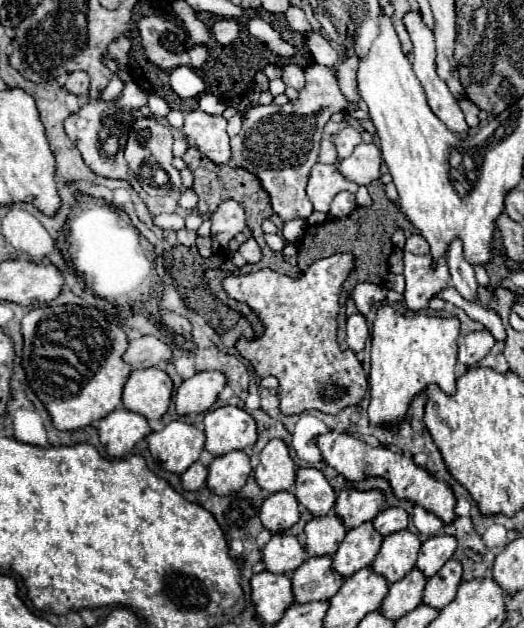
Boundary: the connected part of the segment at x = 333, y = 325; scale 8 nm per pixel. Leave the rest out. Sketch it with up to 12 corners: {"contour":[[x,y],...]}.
{"contour":[[353,253],[299,277],[228,275],[265,325],[237,351],[279,381],[283,415],[359,405],[367,375],[337,345]]}

